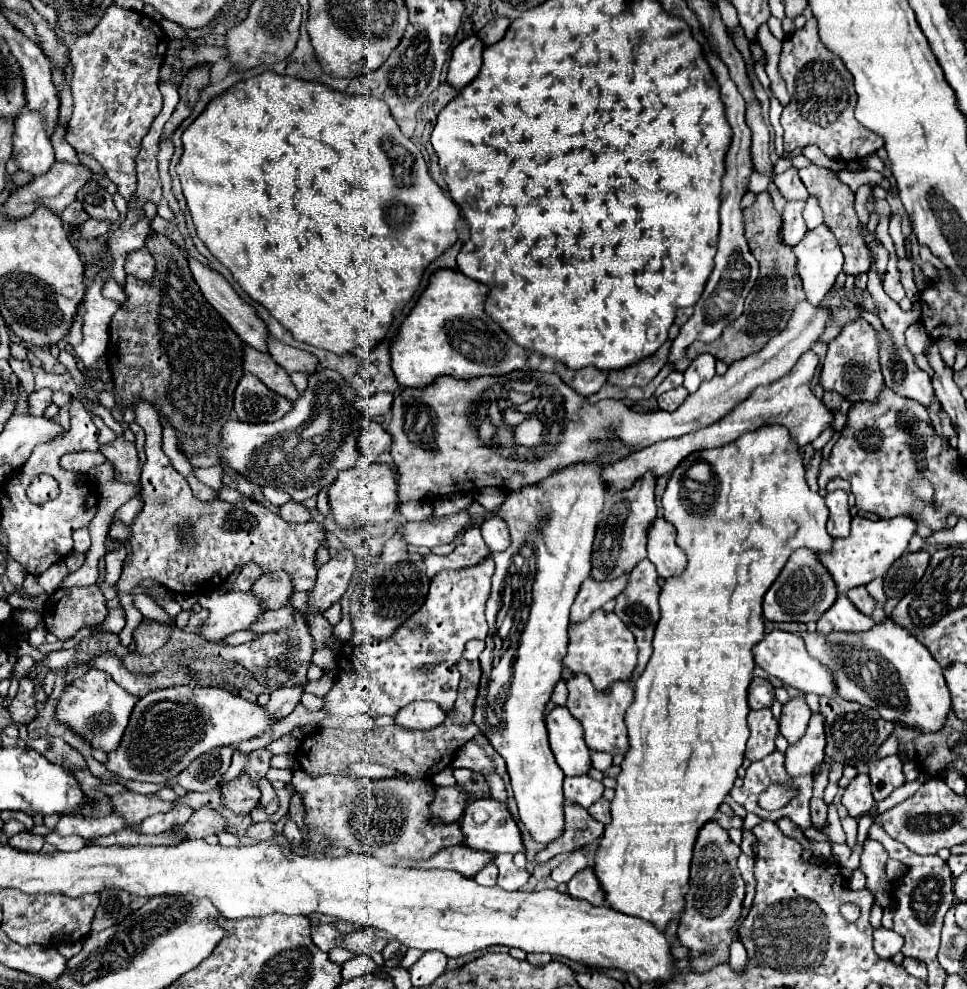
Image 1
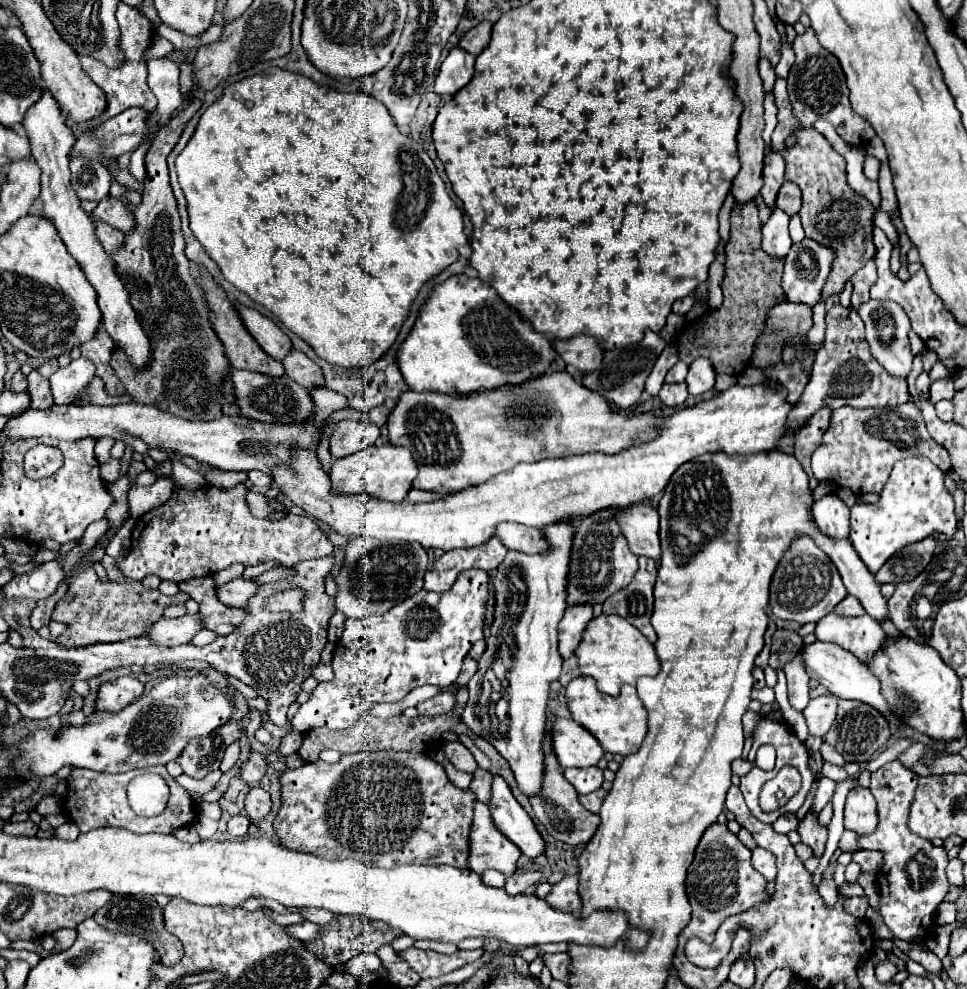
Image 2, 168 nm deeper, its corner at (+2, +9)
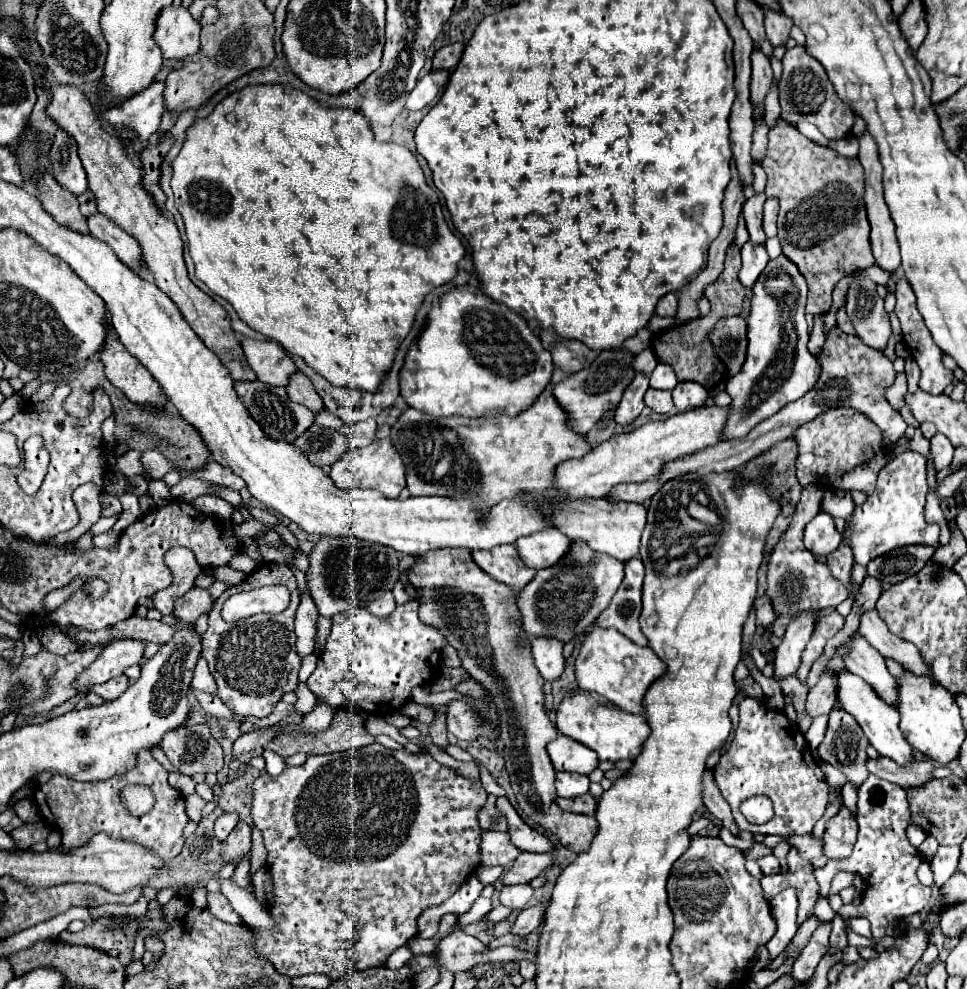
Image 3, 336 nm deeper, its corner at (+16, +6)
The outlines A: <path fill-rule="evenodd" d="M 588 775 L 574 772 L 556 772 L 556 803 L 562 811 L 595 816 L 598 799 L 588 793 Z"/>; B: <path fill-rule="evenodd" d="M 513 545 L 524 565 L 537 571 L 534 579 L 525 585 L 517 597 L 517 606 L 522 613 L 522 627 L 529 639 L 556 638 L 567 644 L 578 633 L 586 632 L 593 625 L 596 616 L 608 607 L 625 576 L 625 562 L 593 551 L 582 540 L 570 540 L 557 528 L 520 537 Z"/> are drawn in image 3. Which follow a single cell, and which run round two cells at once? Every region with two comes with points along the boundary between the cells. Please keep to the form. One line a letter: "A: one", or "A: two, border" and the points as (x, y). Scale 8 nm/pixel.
A: two, border (587, 793), (572, 797), (557, 797)
B: two, border (571, 540), (570, 546), (557, 562), (541, 568), (537, 572)

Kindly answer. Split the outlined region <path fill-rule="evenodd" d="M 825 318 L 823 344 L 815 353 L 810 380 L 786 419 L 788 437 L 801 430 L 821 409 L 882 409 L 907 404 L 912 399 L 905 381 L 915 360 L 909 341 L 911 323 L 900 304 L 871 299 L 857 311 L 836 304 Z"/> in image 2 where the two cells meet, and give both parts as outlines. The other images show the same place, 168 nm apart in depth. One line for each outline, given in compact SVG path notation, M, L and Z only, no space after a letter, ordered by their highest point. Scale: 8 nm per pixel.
M871 299L858 307L857 311L865 326L867 343L874 358L891 376L906 380L915 356L912 355L909 341L911 323L904 308L894 301Z
M836 304L825 318L823 344L815 353L810 380L798 402L792 405L786 419L785 433L788 437L801 430L821 409L882 409L907 404L912 399L905 379L891 376L874 358L858 311Z

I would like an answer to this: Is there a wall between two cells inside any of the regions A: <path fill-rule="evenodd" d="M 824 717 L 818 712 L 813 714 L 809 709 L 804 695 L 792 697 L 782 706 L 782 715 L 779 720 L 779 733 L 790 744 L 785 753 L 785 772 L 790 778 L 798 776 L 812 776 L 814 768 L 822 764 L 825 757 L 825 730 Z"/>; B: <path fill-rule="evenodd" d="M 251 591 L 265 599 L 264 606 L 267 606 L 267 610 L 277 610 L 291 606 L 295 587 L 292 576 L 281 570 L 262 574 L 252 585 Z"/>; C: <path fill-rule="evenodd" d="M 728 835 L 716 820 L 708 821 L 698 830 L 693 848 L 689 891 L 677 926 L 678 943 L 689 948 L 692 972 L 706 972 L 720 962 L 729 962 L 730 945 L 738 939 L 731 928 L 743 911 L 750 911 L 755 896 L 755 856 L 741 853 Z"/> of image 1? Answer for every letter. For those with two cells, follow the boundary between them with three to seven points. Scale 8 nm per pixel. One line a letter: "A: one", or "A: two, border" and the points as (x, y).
A: two, border (812, 713), (805, 732), (794, 744), (790, 745)
B: one
C: two, border (741, 853), (737, 857), (736, 866), (744, 882), (744, 895), (741, 903), (743, 910)

